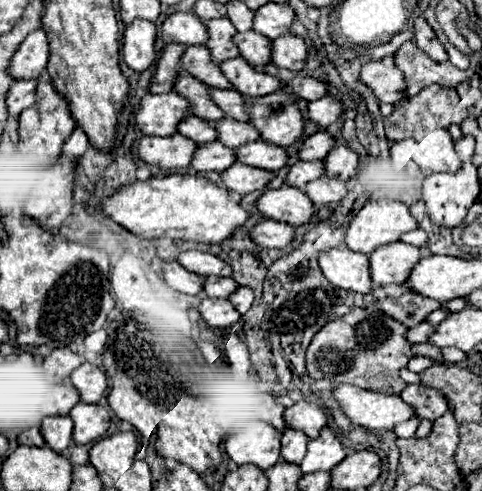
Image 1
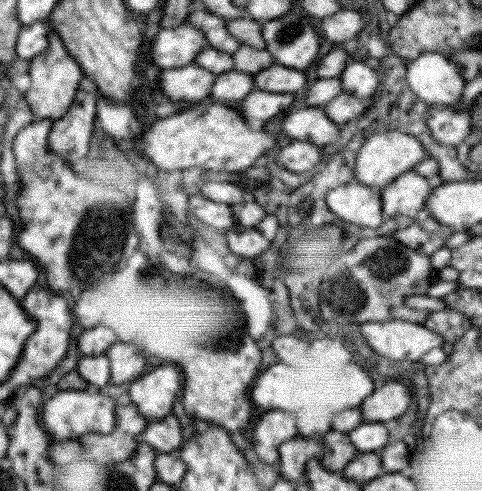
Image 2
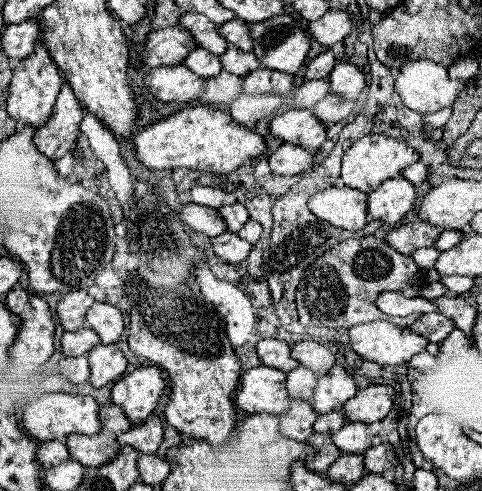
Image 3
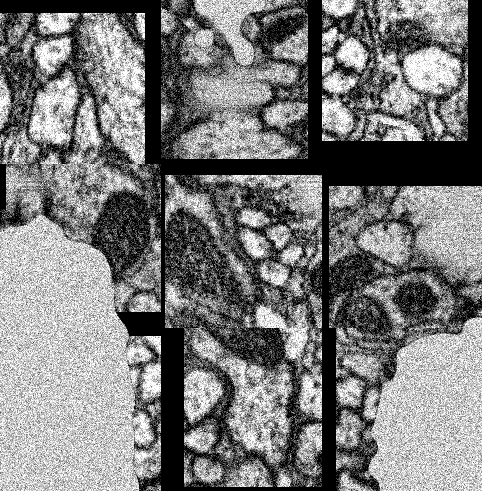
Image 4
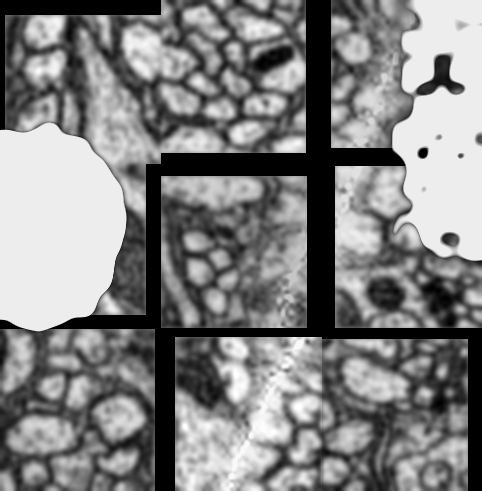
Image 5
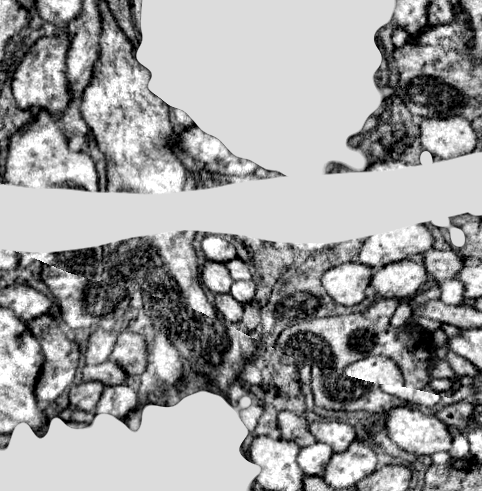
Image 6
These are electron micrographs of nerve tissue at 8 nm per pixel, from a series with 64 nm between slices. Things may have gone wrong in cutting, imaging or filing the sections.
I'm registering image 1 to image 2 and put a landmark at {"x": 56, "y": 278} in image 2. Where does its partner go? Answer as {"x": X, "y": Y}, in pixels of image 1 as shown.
{"x": 30, "y": 333}

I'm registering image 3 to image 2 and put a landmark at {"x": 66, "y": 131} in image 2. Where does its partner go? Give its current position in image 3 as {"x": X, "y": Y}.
{"x": 46, "y": 133}

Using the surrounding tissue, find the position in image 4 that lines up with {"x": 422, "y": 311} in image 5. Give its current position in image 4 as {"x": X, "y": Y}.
{"x": 457, "y": 316}

